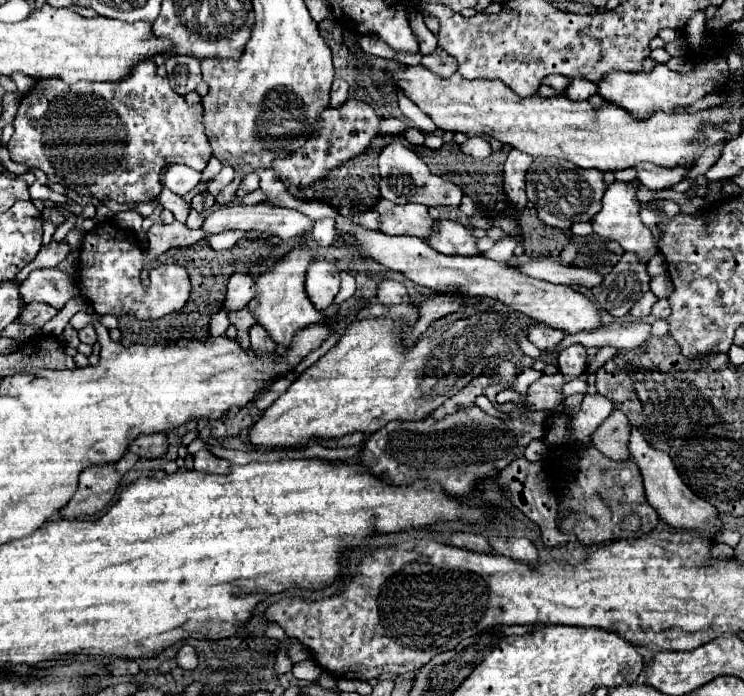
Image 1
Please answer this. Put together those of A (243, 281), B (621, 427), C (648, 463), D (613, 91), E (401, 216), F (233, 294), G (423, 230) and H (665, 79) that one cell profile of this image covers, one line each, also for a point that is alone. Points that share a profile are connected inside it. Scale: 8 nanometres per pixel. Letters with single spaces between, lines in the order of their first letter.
A F
B
C
D H
E G

